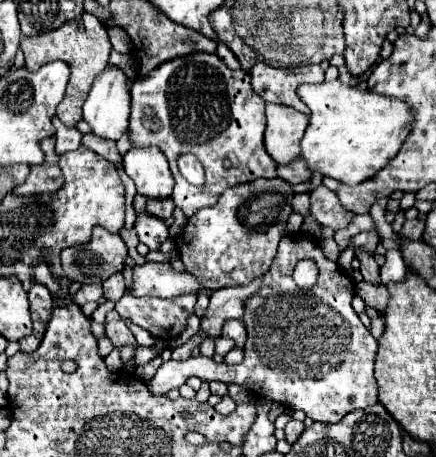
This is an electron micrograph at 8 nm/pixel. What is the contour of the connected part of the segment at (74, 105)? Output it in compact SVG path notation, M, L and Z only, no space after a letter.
M92 17L92 33L88 33L84 29L84 25L80 27L78 21L66 21L60 29L52 29L40 35L32 35L32 37L24 37L20 41L20 49L24 53L26 59L26 69L28 71L36 71L46 63L52 61L64 61L70 65L72 75L66 87L66 95L62 99L62 103L58 105L56 115L60 117L60 121L68 127L74 127L80 119L82 119L82 103L88 97L88 91L92 87L92 81L108 67L108 55L110 55L110 41L106 35L106 29L102 27L102 23Z

